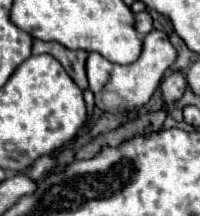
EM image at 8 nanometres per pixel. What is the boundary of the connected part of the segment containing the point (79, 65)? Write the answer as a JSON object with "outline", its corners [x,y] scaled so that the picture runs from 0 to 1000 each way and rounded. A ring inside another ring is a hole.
{"outline":[[[175,181],[165,190],[165,255],[205,255],[205,245],[265,255],[315,301],[315,319],[345,338],[345,356],[375,375],[375,394],[405,421],[425,421],[445,403],[435,347],[425,347],[425,292],[435,292],[425,236],[355,236],[295,199],[225,199],[225,190]]]}

